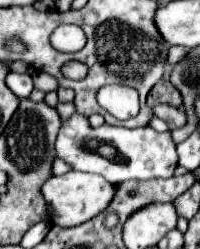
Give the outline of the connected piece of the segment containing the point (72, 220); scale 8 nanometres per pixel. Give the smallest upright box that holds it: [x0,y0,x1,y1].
[41,170,115,226]

